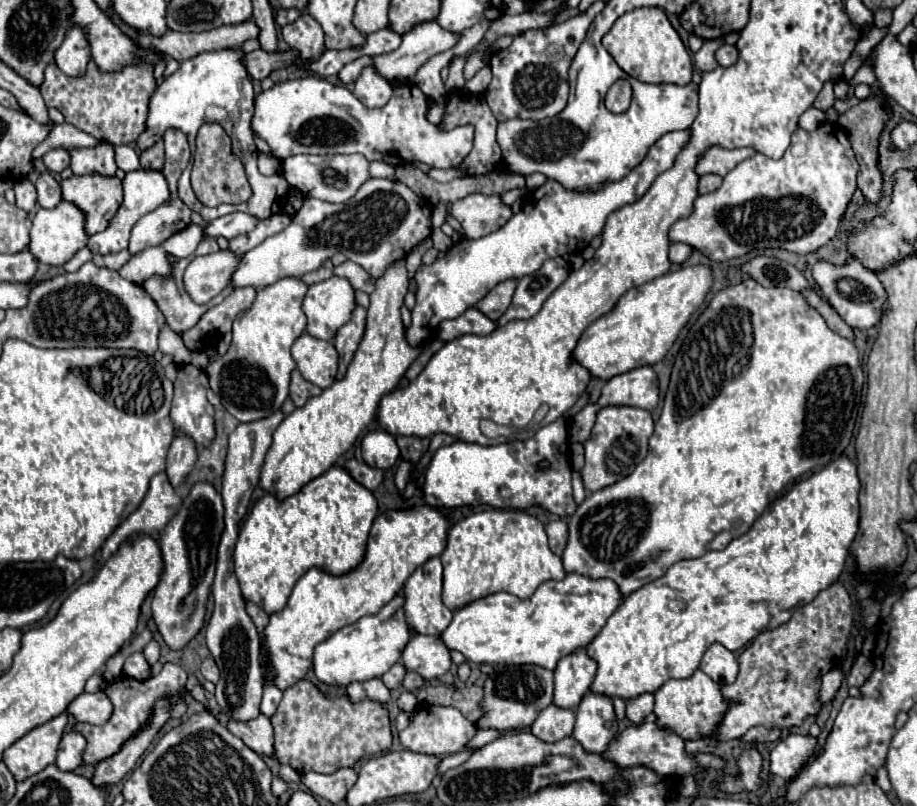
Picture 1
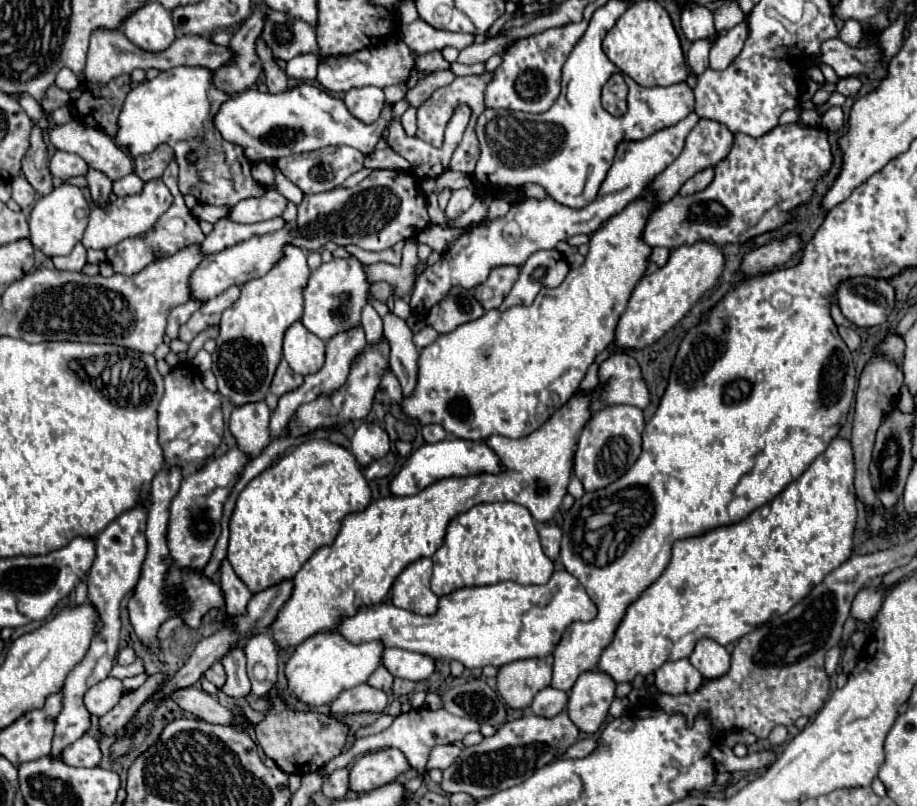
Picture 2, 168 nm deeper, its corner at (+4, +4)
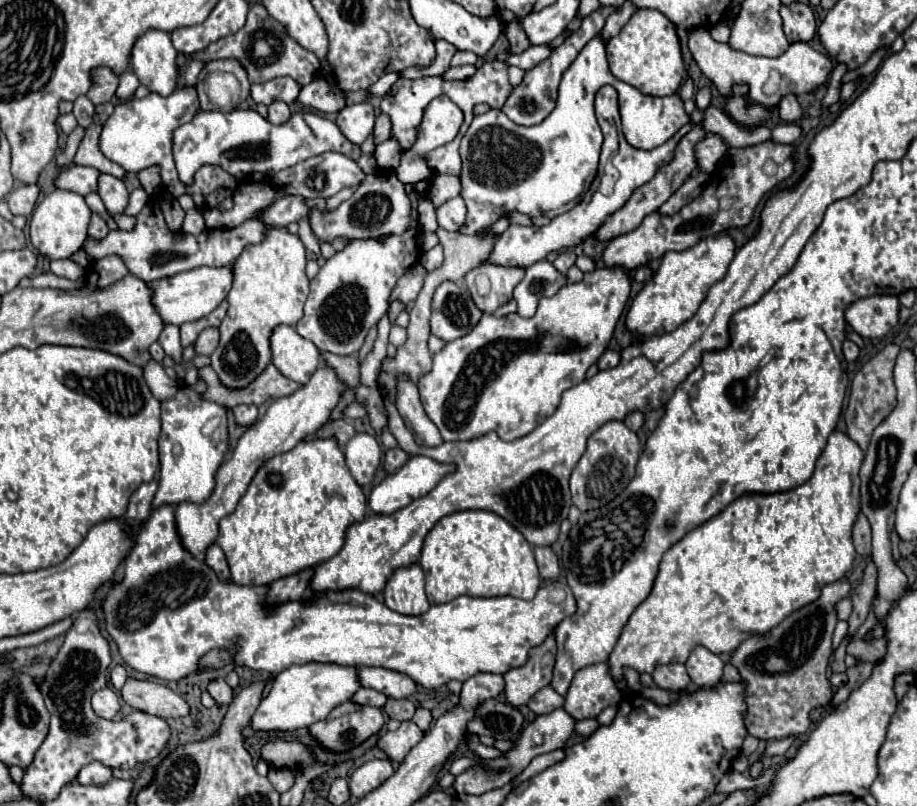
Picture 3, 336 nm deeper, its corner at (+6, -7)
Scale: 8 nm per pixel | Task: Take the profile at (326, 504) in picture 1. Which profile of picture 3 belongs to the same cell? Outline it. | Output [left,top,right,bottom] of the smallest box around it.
[216,438,366,584]

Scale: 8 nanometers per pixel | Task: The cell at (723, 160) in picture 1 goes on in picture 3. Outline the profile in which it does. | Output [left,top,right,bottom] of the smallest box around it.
[594,124,706,242]

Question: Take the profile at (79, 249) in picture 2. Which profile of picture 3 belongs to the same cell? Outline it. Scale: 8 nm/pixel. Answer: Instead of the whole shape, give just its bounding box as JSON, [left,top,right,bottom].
[50,260,84,280]

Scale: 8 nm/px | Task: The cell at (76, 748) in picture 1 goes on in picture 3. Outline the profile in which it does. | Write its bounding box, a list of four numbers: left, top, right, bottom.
[78,762,112,786]

